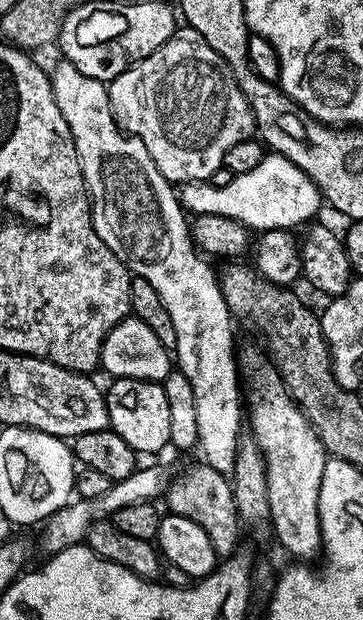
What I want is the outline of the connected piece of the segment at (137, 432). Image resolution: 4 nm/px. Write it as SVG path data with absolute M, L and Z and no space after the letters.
M117 379L106 387L108 425L130 449L141 456L152 455L170 444L170 405L166 402L163 382L150 379Z

